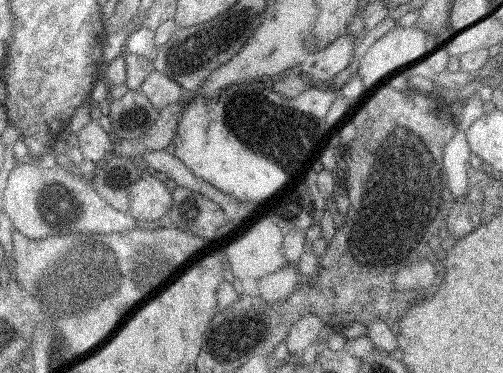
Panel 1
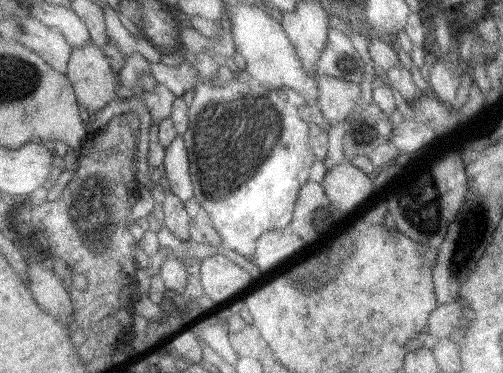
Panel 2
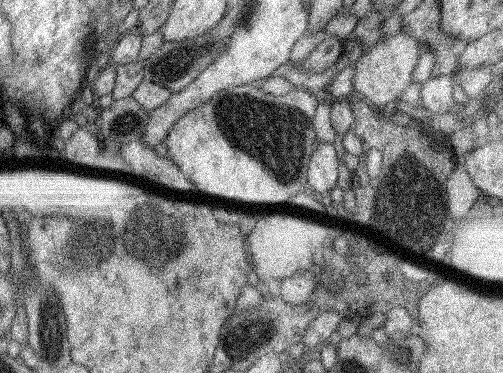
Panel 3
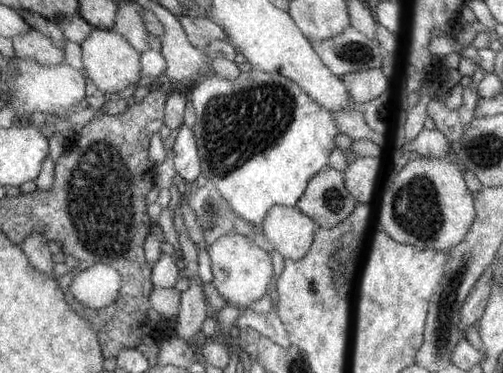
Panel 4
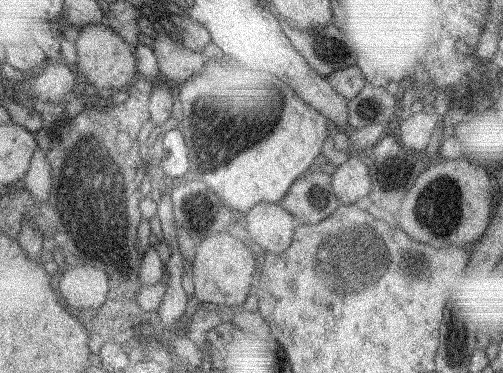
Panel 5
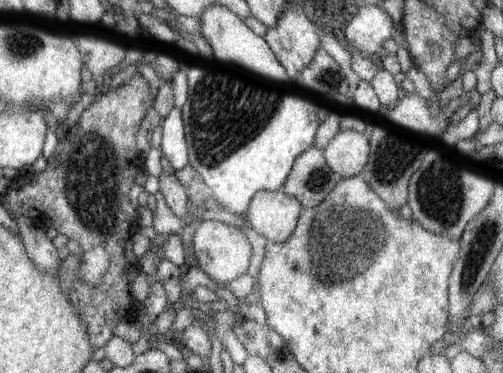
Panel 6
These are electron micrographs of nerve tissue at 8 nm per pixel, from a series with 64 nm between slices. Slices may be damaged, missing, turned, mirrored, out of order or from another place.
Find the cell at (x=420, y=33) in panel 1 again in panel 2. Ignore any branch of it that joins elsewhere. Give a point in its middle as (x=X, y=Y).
(x=95, y=82)

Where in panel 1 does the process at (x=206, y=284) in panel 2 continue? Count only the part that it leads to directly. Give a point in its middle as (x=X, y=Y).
(x=254, y=248)

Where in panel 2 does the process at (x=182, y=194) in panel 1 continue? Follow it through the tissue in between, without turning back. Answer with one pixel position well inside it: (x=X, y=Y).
(x=315, y=219)

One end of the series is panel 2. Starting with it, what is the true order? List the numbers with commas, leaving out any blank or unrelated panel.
2, 6, 4, 5, 3, 1

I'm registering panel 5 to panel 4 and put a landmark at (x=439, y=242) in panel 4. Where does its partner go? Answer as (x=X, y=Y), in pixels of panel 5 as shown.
(x=454, y=243)

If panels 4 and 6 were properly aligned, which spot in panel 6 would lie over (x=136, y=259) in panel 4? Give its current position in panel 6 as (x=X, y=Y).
(x=127, y=244)

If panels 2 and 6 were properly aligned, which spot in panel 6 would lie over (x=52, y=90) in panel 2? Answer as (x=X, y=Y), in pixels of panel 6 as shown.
(x=55, y=57)

